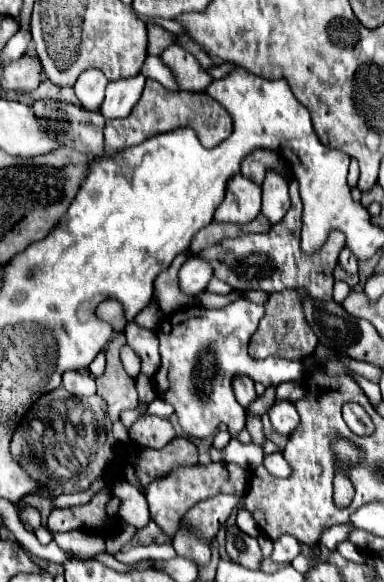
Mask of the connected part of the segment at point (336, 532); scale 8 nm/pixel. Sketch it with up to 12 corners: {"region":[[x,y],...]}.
{"region":[[328,527],[320,535],[320,545],[336,549],[348,537],[348,527]]}

